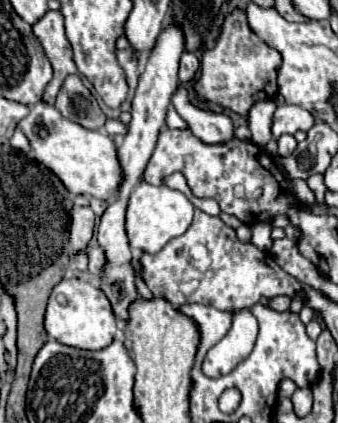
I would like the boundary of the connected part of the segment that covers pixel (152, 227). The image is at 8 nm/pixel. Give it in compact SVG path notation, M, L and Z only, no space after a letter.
M146 181L140 183L130 195L126 211L126 233L130 239L130 247L144 253L158 253L170 239L180 237L190 227L192 213L194 205L184 193L168 189L164 185L156 187Z

